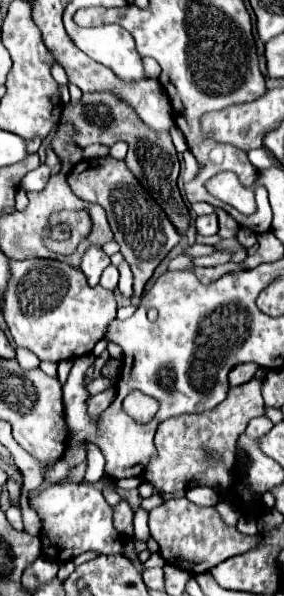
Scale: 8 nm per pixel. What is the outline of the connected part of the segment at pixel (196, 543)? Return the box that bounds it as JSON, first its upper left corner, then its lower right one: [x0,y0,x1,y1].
[149,497,261,575]

